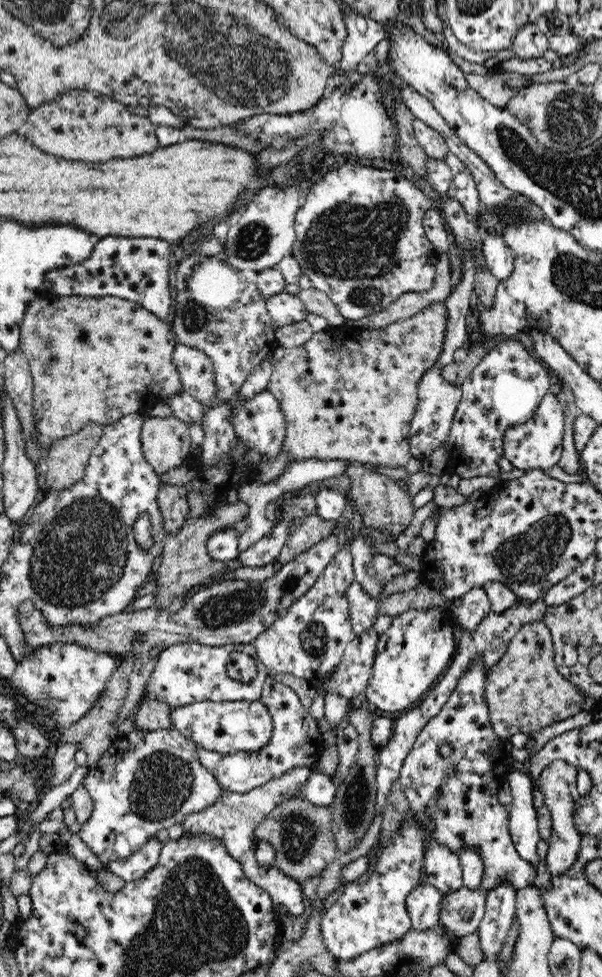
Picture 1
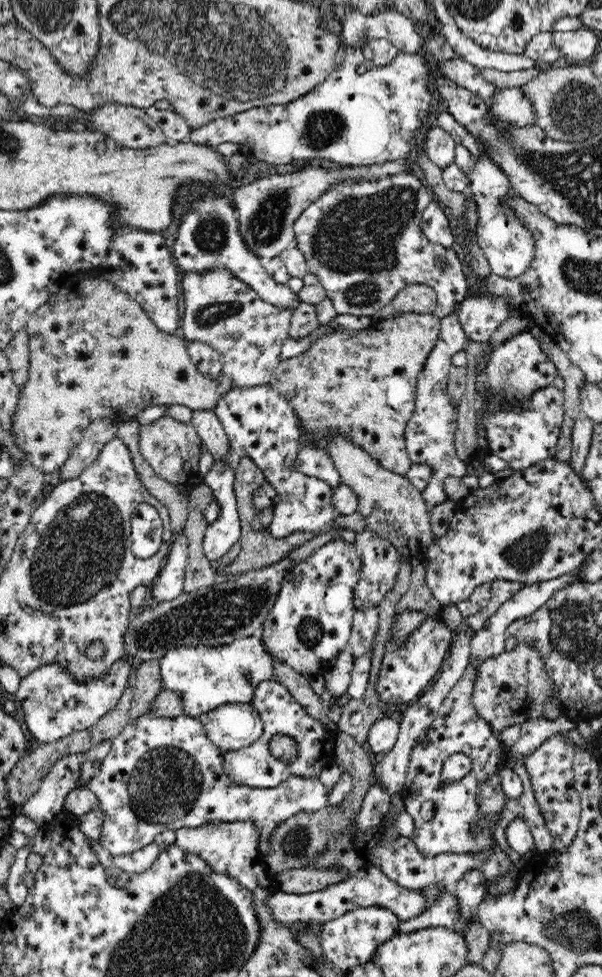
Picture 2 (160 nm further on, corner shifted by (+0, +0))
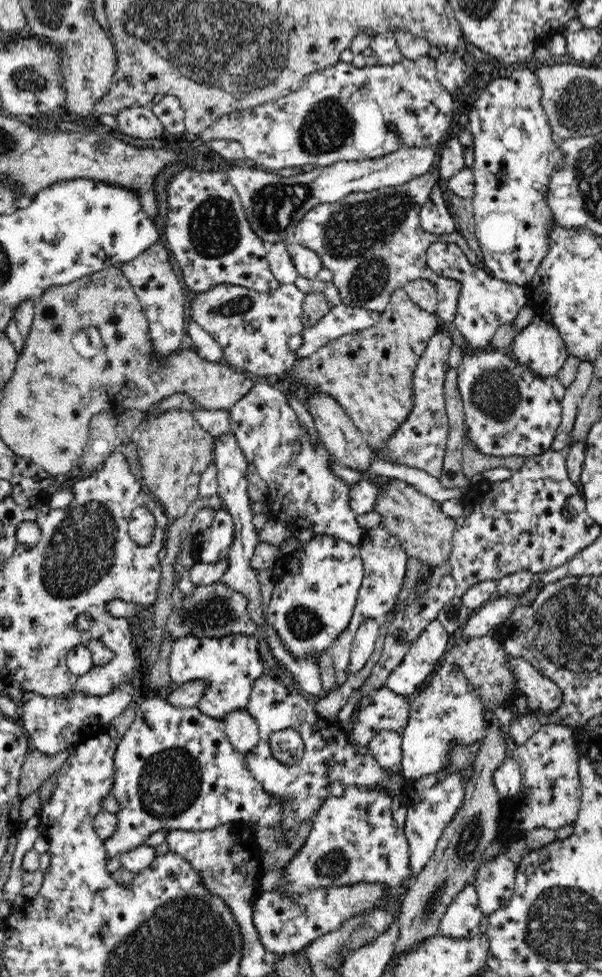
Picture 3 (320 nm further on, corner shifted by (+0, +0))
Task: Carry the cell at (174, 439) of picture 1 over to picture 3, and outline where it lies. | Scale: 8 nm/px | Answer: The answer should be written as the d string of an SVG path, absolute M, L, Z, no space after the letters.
M168 408L143 422L137 433L137 455L140 465L140 476L143 488L163 506L164 512L170 518L180 518L186 514L187 508L199 496L199 482L201 474L208 468L214 459L215 437L202 426L190 411Z

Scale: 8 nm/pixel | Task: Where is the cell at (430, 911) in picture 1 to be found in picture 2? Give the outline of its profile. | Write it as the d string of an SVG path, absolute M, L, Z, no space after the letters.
M366 867L359 870L354 878L332 884L324 890L306 892L306 894L288 894L284 891L274 890L266 900L268 911L272 913L278 925L286 925L292 934L304 929L319 932L327 922L340 918L348 911L360 907L384 907L398 917L398 922L407 921L422 914L426 908L424 897L418 891L410 891L396 884L376 867Z

